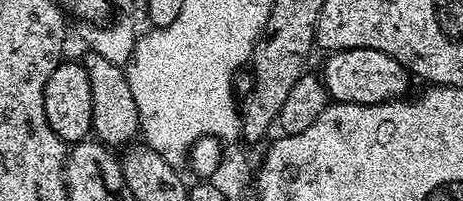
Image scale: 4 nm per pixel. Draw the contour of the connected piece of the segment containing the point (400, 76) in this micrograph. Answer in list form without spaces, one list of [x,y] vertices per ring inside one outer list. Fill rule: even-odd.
[[[369,47],[337,49],[328,57],[331,58],[323,65],[321,80],[332,102],[376,105],[408,96],[407,88],[413,82],[412,74],[401,63],[397,63],[393,55],[385,55],[385,51],[373,51]]]

